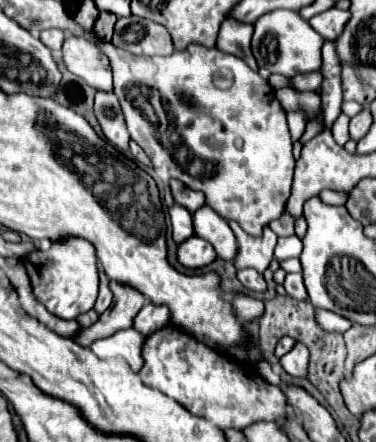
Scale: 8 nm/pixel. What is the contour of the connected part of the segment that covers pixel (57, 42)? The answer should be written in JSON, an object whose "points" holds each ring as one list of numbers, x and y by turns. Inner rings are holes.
{"points":[[48,29,48,31,42,31,41,41,52,51,60,51,64,43,65,36,62,31,58,29]]}

